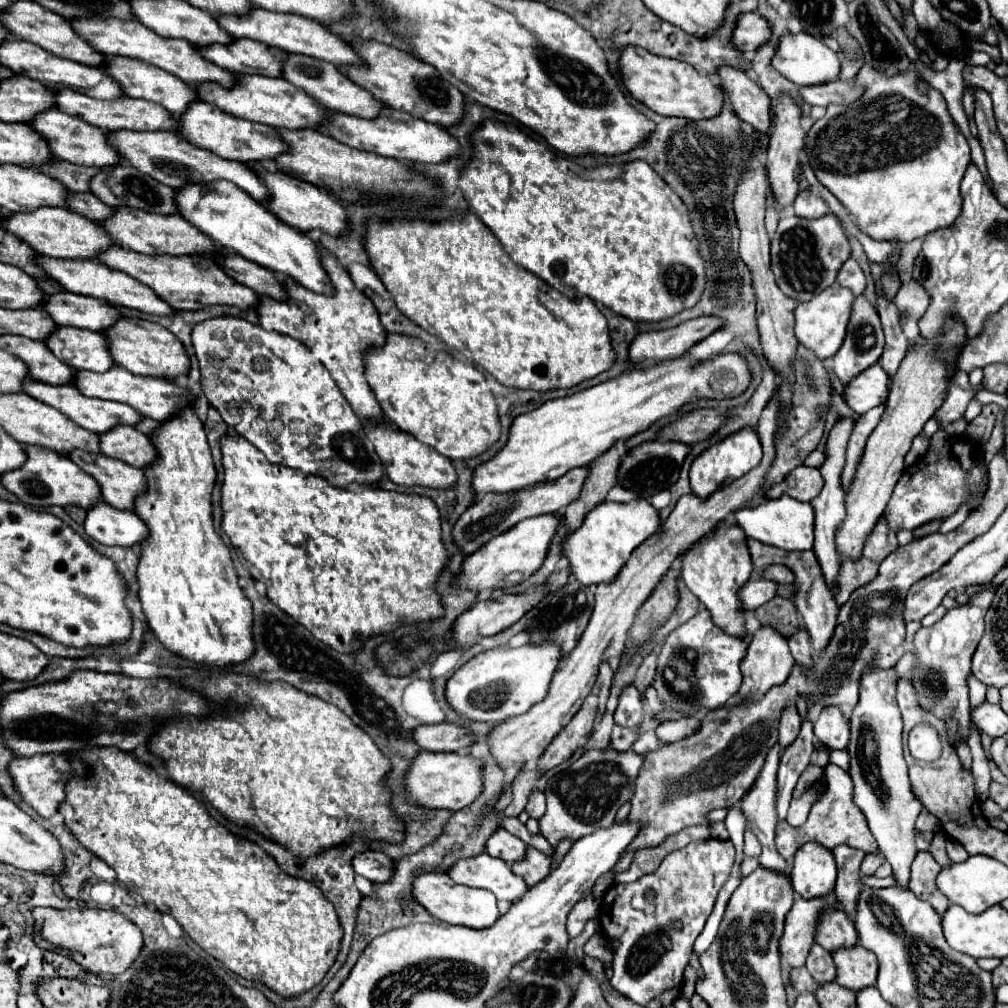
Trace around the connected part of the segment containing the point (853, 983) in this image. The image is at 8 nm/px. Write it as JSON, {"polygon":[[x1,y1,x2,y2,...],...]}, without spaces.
{"polygon":[[861,945,841,947,831,953,837,977,835,981,851,991,859,991,867,985,875,985,877,981,877,957,871,951,865,951]]}

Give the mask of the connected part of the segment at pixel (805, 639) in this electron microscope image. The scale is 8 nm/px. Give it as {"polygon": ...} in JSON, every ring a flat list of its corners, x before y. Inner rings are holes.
{"polygon":[[801,629,795,635,787,637,787,643,789,643,789,649,791,649,791,655,793,655,795,663,805,667,805,671,809,671,809,663,813,663,813,657,811,657,813,647,811,647,807,631]]}

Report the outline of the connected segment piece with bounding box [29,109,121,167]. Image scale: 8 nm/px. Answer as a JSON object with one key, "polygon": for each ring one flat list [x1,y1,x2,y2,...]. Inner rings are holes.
{"polygon":[[49,109,49,111,41,111,41,115,35,115,29,121,29,125,37,133,41,133,43,139,47,139,47,147,49,147,51,155,55,155,55,159,71,161,75,165,93,165,93,167,111,167,111,165,121,163,115,149,107,143,105,131,89,125,87,121,83,121,79,117,71,117,57,109]]}

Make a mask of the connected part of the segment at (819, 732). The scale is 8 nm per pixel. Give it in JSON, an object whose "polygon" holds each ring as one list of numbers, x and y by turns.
{"polygon":[[825,707,813,723,813,731,815,737,831,749,845,749,849,743,849,721,839,707]]}

